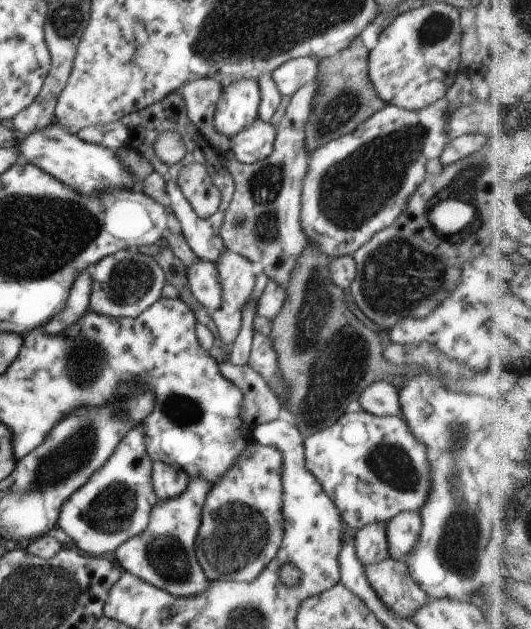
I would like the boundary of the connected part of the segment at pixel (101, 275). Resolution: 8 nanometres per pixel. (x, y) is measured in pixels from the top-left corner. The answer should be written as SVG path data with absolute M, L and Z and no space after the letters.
M120 249L93 263L90 269L92 280L89 293L89 310L111 318L133 318L149 308L160 296L165 284L162 268L153 257L138 251Z

